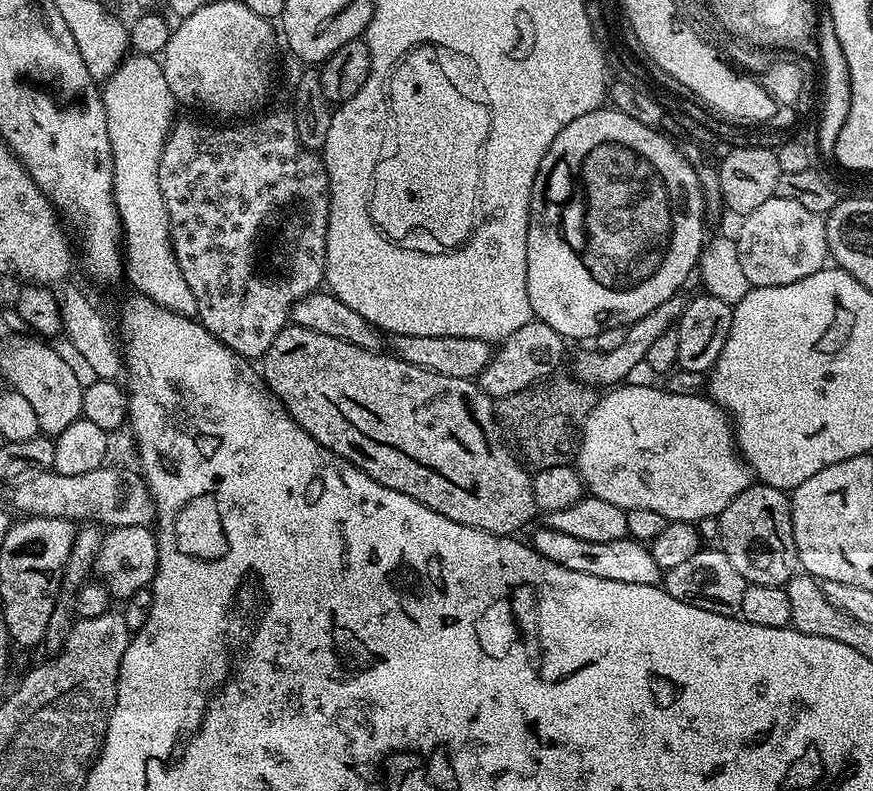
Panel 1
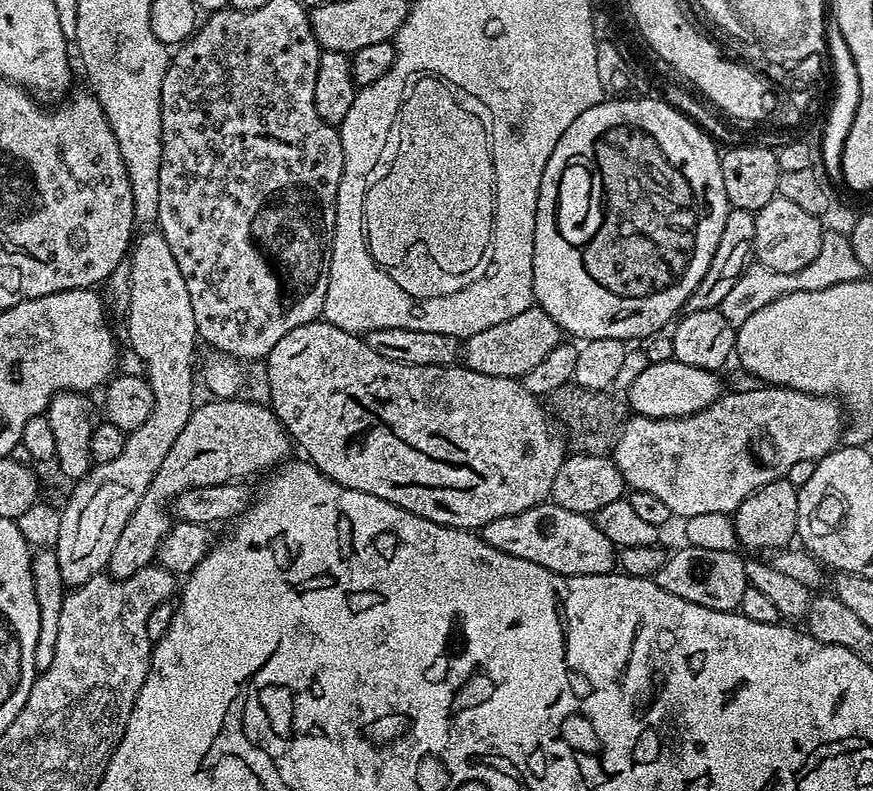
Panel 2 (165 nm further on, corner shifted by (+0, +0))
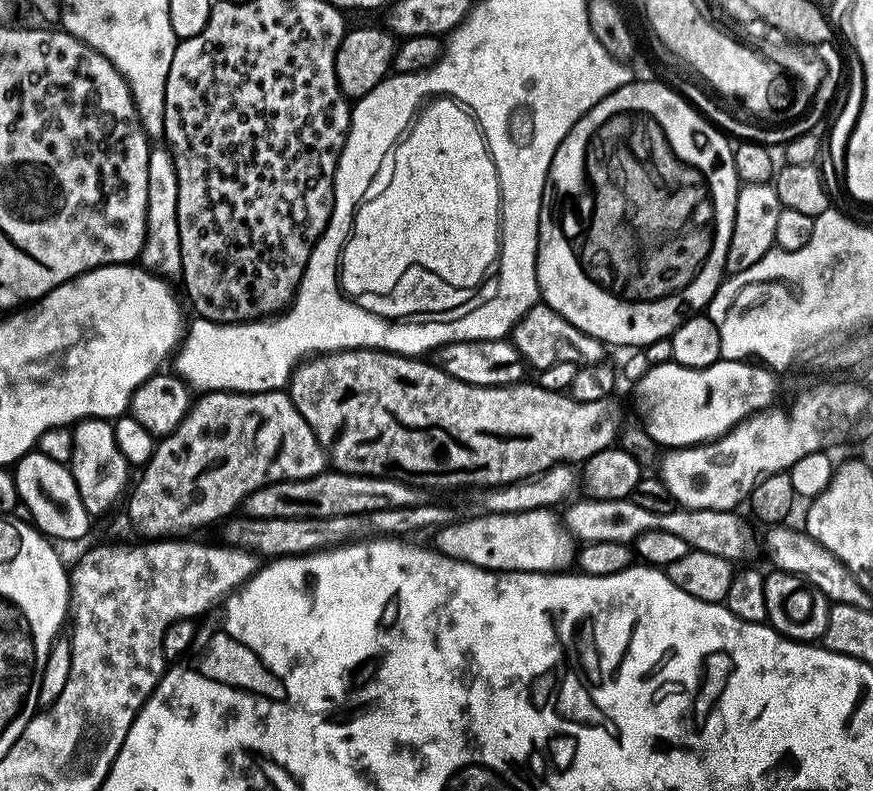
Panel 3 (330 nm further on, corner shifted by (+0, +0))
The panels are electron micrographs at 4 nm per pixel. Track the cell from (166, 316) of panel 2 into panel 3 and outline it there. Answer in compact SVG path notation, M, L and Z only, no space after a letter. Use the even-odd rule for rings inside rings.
M153 147L146 162L146 238L140 251L139 263L157 276L174 278L182 270L182 241L178 239L178 170L174 170L174 158L167 147Z

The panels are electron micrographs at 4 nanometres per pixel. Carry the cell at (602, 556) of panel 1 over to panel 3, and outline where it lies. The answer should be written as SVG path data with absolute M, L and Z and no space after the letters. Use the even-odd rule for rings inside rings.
M551 508L514 514L490 512L445 524L435 533L437 552L495 572L564 572L576 562L578 541L564 525L564 517Z

